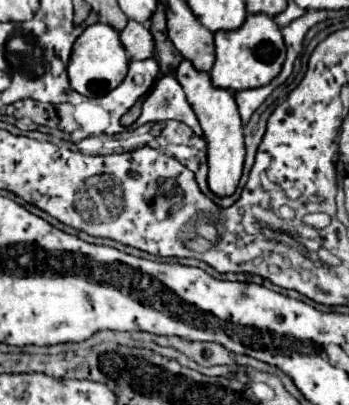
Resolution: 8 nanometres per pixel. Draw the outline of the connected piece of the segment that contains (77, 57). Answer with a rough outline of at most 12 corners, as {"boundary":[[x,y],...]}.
{"boundary":[[86,27],[66,71],[72,89],[100,97],[128,71],[118,33]]}

